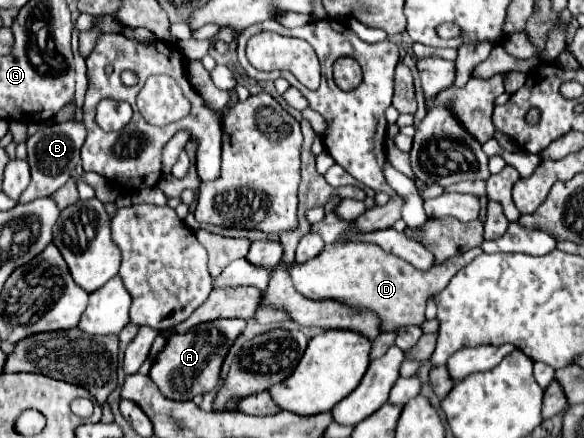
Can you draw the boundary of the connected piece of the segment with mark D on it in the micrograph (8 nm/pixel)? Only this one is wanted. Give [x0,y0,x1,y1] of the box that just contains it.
[286,243,483,331]

